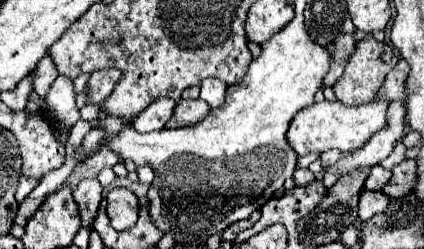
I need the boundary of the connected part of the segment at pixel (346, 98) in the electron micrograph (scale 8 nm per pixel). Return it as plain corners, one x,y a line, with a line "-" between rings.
372,35
358,41
356,51
352,53
352,57
344,69
344,75
332,87
338,101
342,105
364,105
364,103
374,101
374,97
376,97
378,89
382,87
386,75
396,67
396,63
398,63
398,57
390,45
376,41

